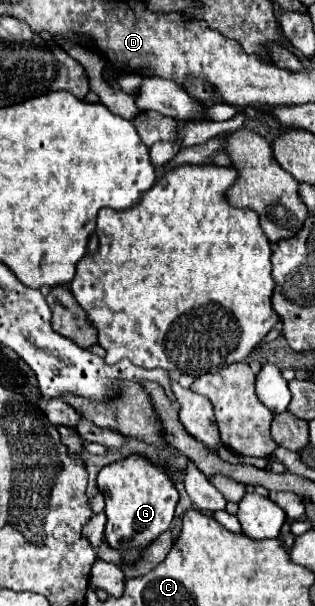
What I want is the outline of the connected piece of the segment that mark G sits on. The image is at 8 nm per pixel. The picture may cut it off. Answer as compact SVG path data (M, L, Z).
M130 456L122 462L108 464L98 474L98 488L106 500L106 530L104 538L110 548L120 552L122 564L132 566L136 560L142 558L142 552L170 528L174 518L174 508L178 502L178 492L168 478L168 474L154 466L152 462Z

